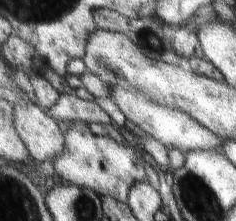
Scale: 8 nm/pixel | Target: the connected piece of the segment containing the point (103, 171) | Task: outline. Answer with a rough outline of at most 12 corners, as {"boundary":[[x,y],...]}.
{"boundary":[[68,129],[60,181],[128,202],[147,182],[141,147]]}

